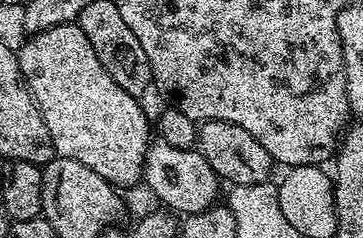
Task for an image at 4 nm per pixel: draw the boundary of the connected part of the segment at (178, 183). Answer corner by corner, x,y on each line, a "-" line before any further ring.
158,138
150,142
149,152
145,158
144,186
153,190
162,208
176,213
178,216
194,215
203,209
214,206
218,202
217,190
223,187
222,180
217,178
215,169
207,165
200,151
194,149
171,149
167,141

